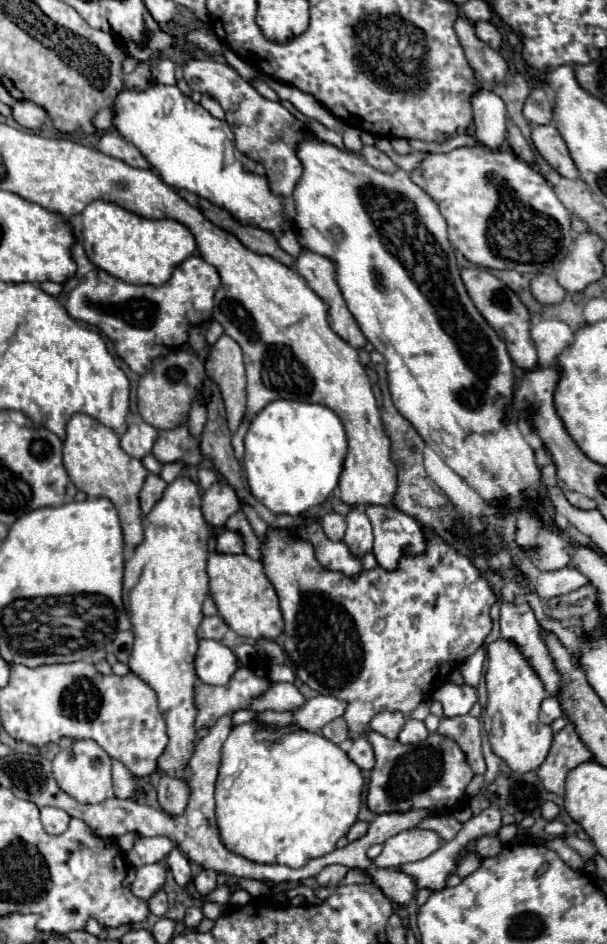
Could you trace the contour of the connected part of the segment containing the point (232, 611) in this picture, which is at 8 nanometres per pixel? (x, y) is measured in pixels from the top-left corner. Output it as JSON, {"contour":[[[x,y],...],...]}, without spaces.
{"contour":[[[210,554],[208,558],[208,576],[210,576],[210,594],[216,602],[218,614],[226,620],[226,624],[248,640],[258,638],[278,638],[284,630],[284,618],[278,606],[278,596],[274,586],[264,574],[262,562],[252,560],[246,554]]]}

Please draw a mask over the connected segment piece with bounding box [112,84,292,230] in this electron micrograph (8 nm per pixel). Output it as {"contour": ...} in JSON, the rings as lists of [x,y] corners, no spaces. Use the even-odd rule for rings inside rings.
{"contour":[[[150,84],[146,90],[124,88],[118,92],[112,108],[112,124],[118,134],[144,154],[168,186],[194,192],[220,208],[228,208],[244,224],[256,224],[264,230],[292,228],[290,218],[282,212],[284,200],[270,192],[266,176],[256,176],[242,168],[228,122],[214,118],[190,96],[184,96],[178,86]]]}

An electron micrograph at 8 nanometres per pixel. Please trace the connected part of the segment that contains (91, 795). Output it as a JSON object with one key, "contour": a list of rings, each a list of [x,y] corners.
{"contour":[[[76,740],[70,748],[60,750],[52,760],[52,772],[60,788],[82,804],[100,804],[114,796],[112,776],[110,776],[110,756],[94,740]]]}

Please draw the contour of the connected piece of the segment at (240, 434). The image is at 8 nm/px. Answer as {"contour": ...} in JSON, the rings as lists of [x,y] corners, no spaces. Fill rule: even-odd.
{"contour":[[[242,422],[242,426],[238,428],[238,432],[232,436],[232,446],[234,446],[234,454],[236,454],[238,462],[242,462],[242,456],[244,456],[244,436],[246,436],[248,424],[250,422]]]}

